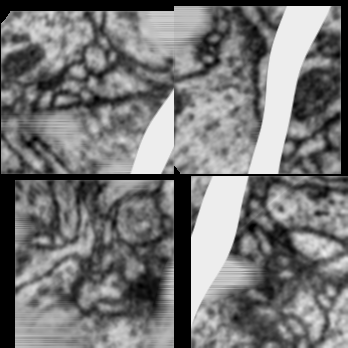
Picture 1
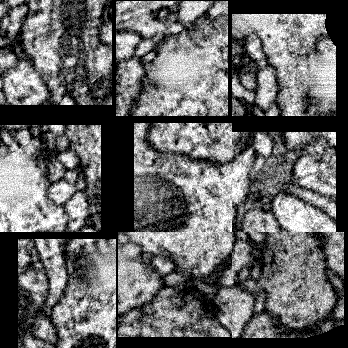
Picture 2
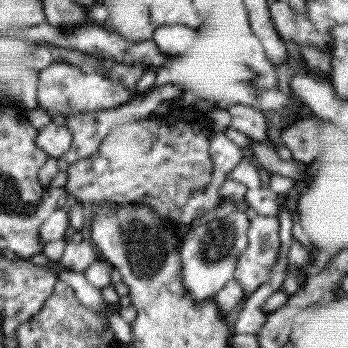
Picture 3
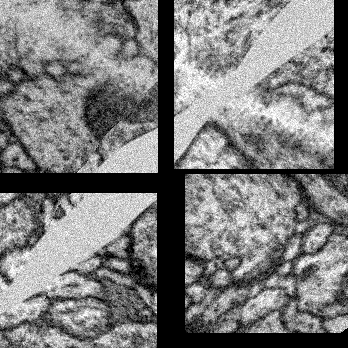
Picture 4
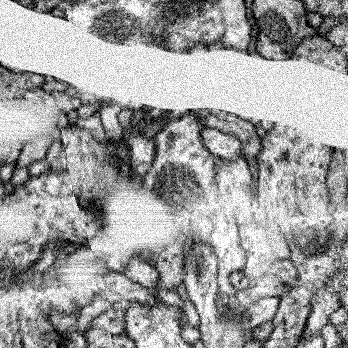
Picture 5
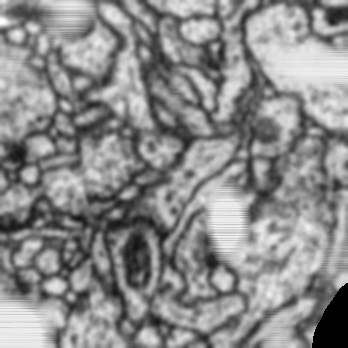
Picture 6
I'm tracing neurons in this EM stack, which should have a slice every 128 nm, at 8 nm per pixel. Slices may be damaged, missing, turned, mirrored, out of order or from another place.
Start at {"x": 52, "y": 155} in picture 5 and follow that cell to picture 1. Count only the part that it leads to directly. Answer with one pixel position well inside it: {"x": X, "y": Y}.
{"x": 113, "y": 85}

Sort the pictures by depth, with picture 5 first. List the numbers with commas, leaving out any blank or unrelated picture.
5, 6, 1, 3, 4, 2

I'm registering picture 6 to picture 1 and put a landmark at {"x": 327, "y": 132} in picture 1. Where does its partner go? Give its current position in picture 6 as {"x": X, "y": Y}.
{"x": 166, "y": 271}

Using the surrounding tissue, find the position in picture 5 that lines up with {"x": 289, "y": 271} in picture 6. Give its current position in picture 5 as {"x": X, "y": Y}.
{"x": 322, "y": 242}

